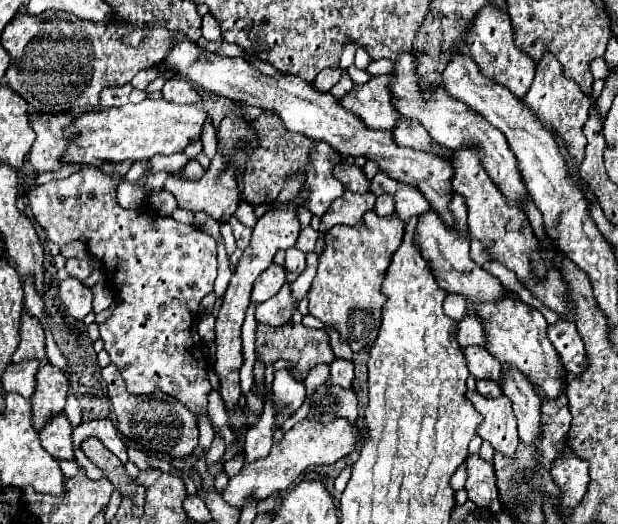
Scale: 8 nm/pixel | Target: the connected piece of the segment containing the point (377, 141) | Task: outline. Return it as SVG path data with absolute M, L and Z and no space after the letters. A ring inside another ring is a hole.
M174 33L174 37L176 43L168 53L168 57L162 61L162 65L172 67L178 73L178 77L184 77L216 95L228 97L234 103L260 107L264 111L276 113L288 131L302 133L314 141L324 141L344 157L366 157L370 161L376 161L378 169L384 171L388 177L420 189L422 195L432 205L432 209L442 217L446 227L448 229L454 227L454 215L448 207L454 193L452 191L454 167L450 161L436 157L428 151L398 147L390 131L370 131L368 127L362 127L356 115L350 115L350 111L342 111L342 107L338 107L338 99L332 97L332 93L322 95L320 91L314 91L310 83L302 83L302 79L294 75L284 75L278 79L268 77L258 69L254 69L244 57L220 57L214 53L206 53L196 43L184 39L182 33Z

